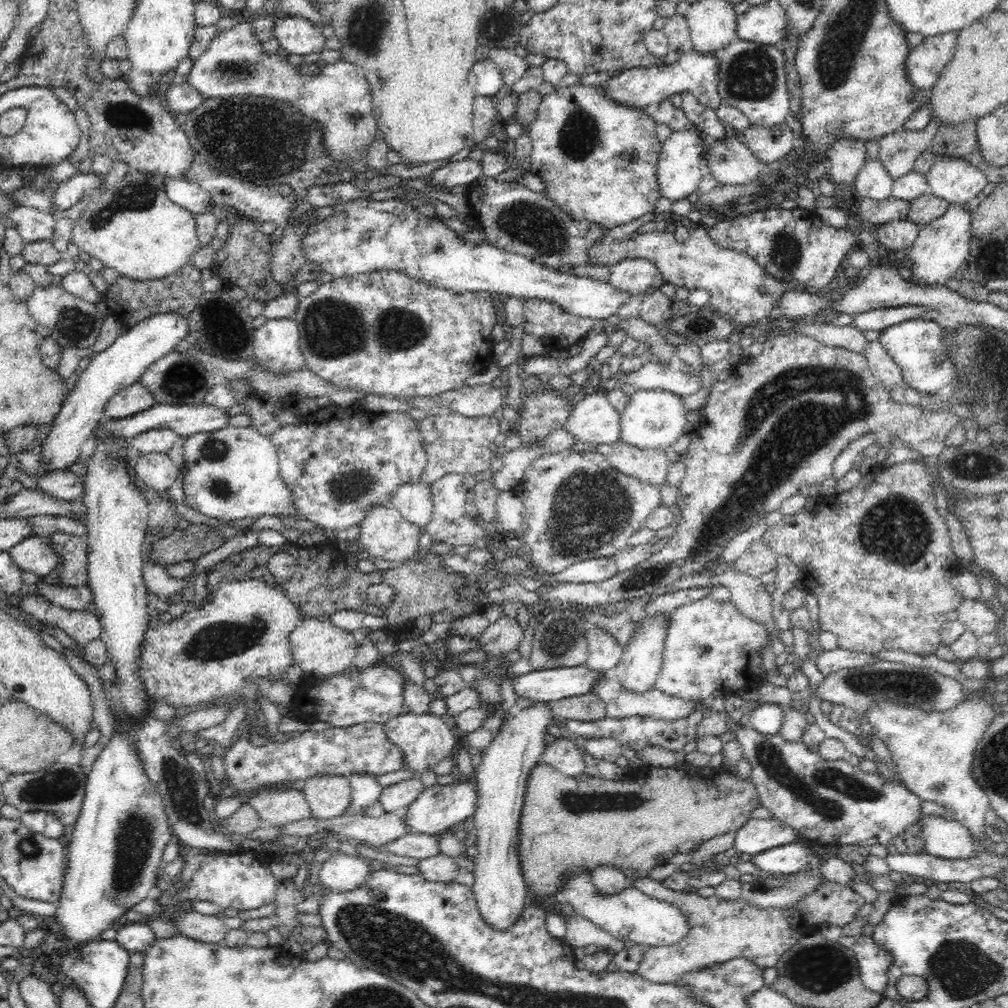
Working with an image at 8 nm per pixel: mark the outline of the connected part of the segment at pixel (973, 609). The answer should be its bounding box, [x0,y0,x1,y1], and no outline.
[958,599,1001,636]

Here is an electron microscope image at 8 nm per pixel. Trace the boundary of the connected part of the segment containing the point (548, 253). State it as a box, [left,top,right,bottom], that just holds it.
[466,175,605,273]

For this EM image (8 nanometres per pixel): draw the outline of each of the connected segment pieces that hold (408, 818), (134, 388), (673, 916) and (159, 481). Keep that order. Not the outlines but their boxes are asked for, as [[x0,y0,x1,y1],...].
[[404,780,477,835],[104,381,156,419],[558,870,690,947],[132,453,182,493]]

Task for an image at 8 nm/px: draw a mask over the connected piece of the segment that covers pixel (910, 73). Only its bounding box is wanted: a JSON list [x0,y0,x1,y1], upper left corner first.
[905,31,957,90]

